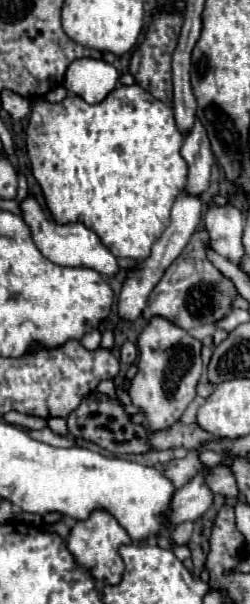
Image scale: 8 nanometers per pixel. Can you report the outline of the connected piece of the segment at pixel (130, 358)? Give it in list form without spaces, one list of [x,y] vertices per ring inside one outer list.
[[[125,342],[120,349],[120,361],[125,364],[133,364],[138,358],[138,348],[132,342]]]

